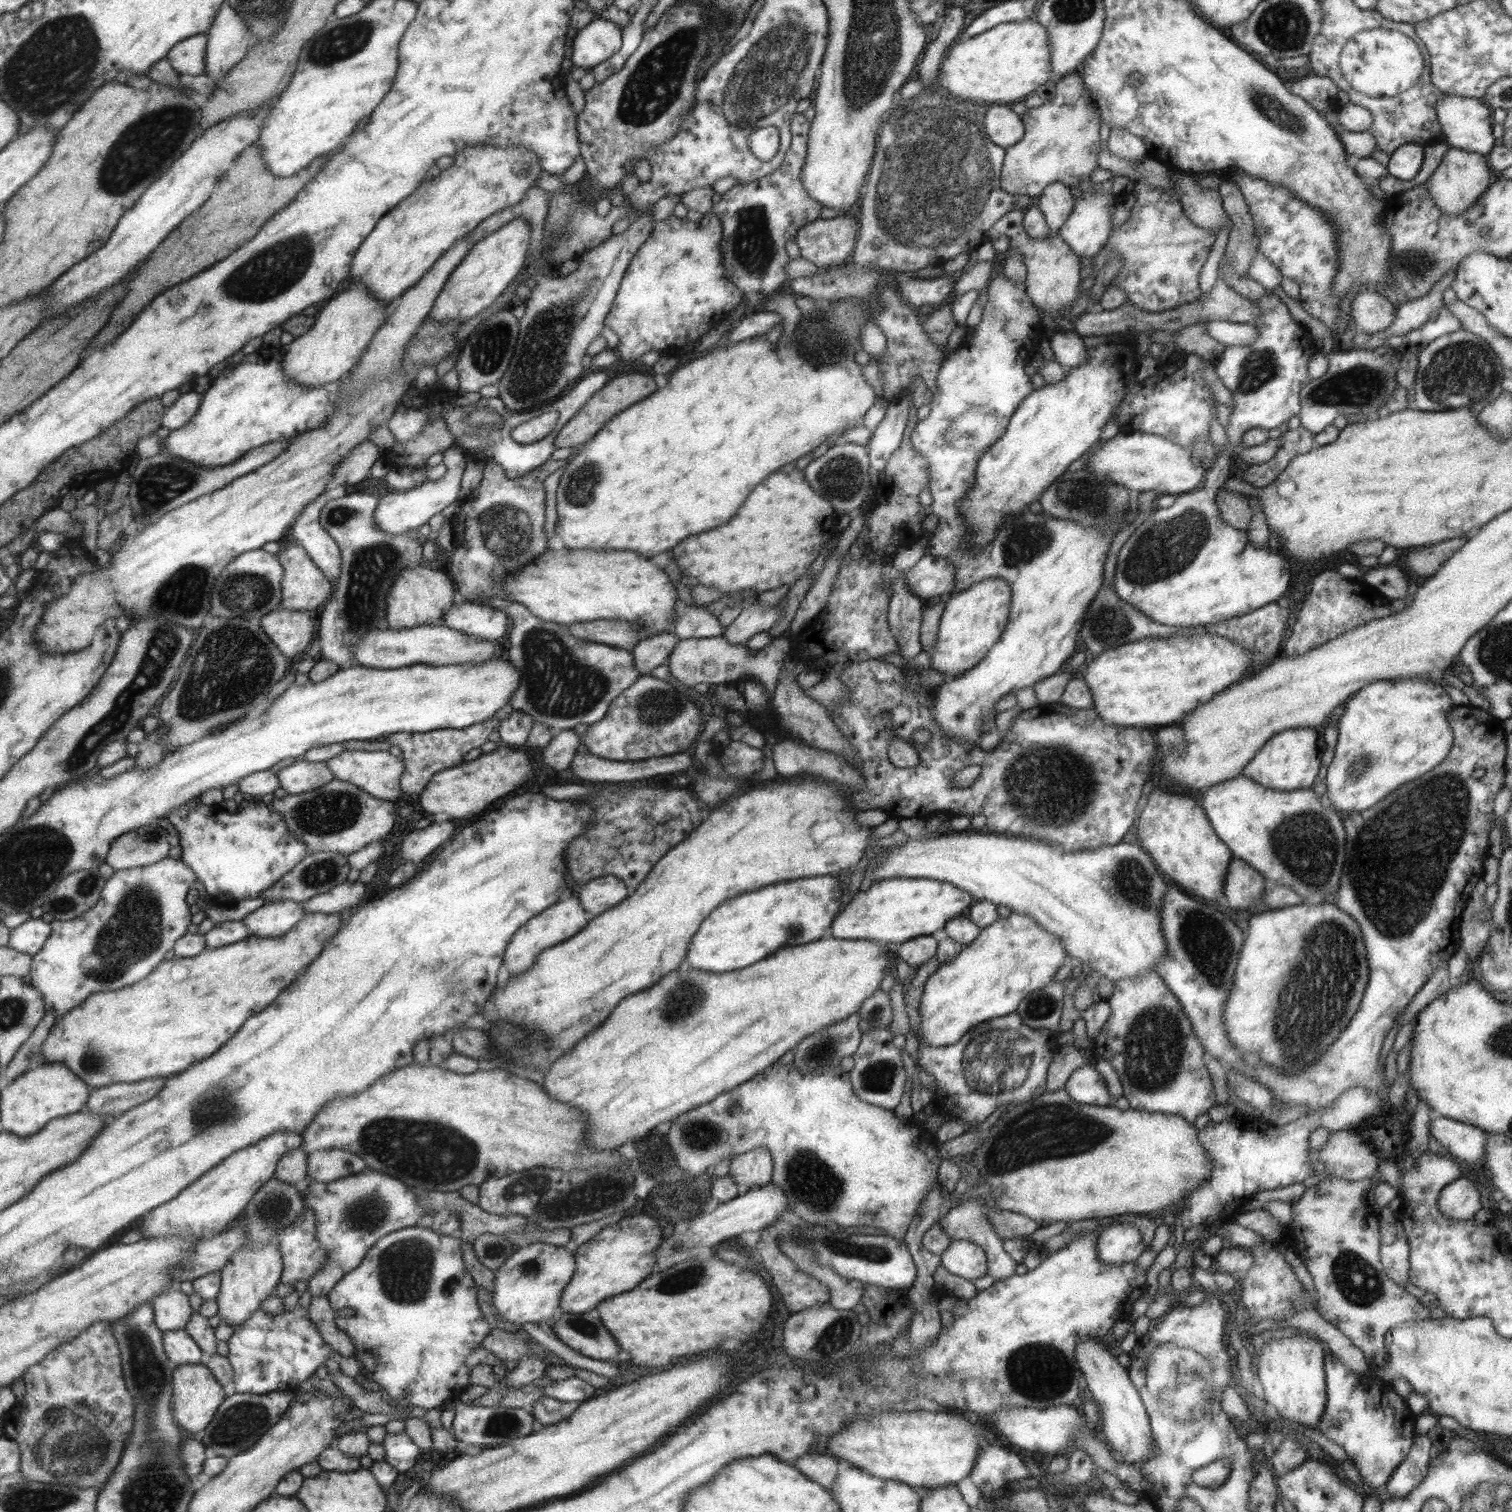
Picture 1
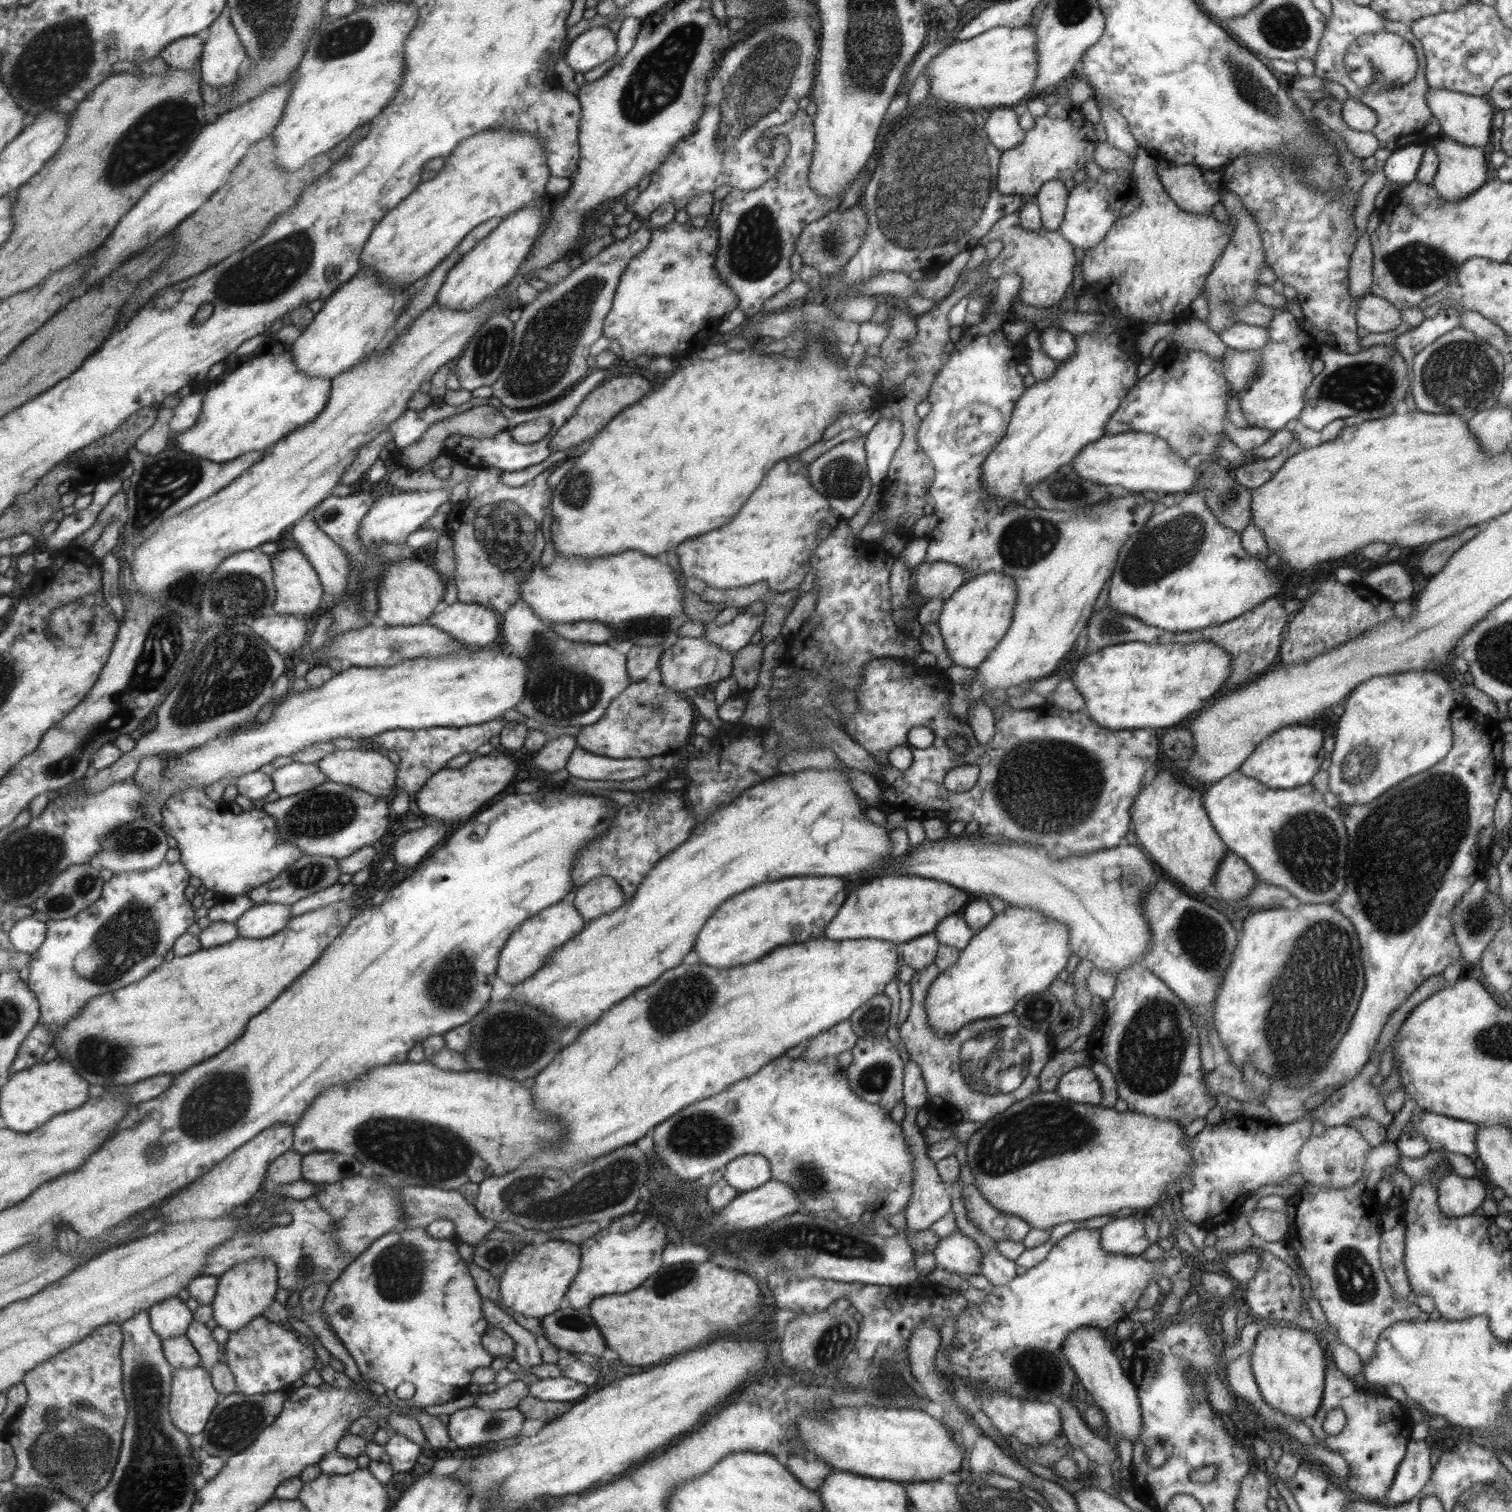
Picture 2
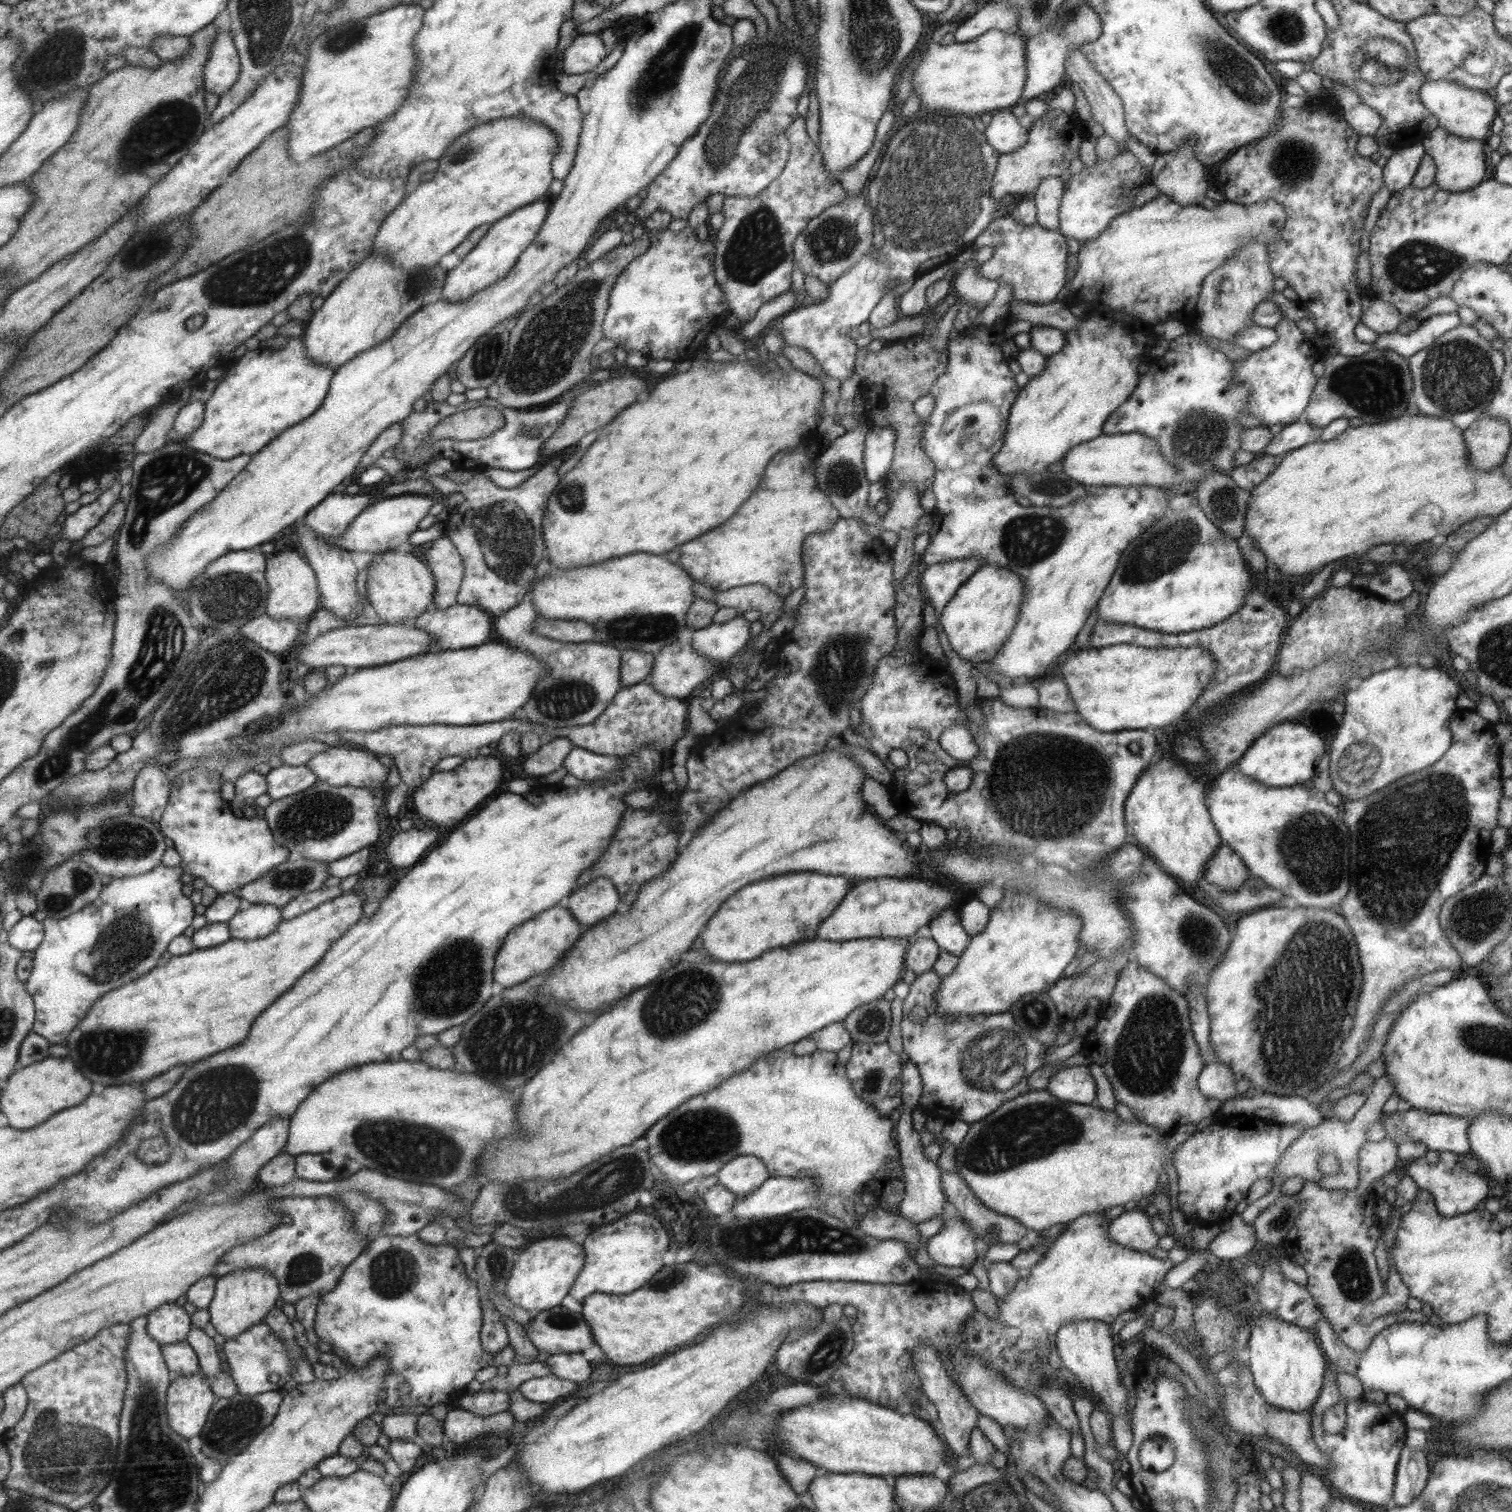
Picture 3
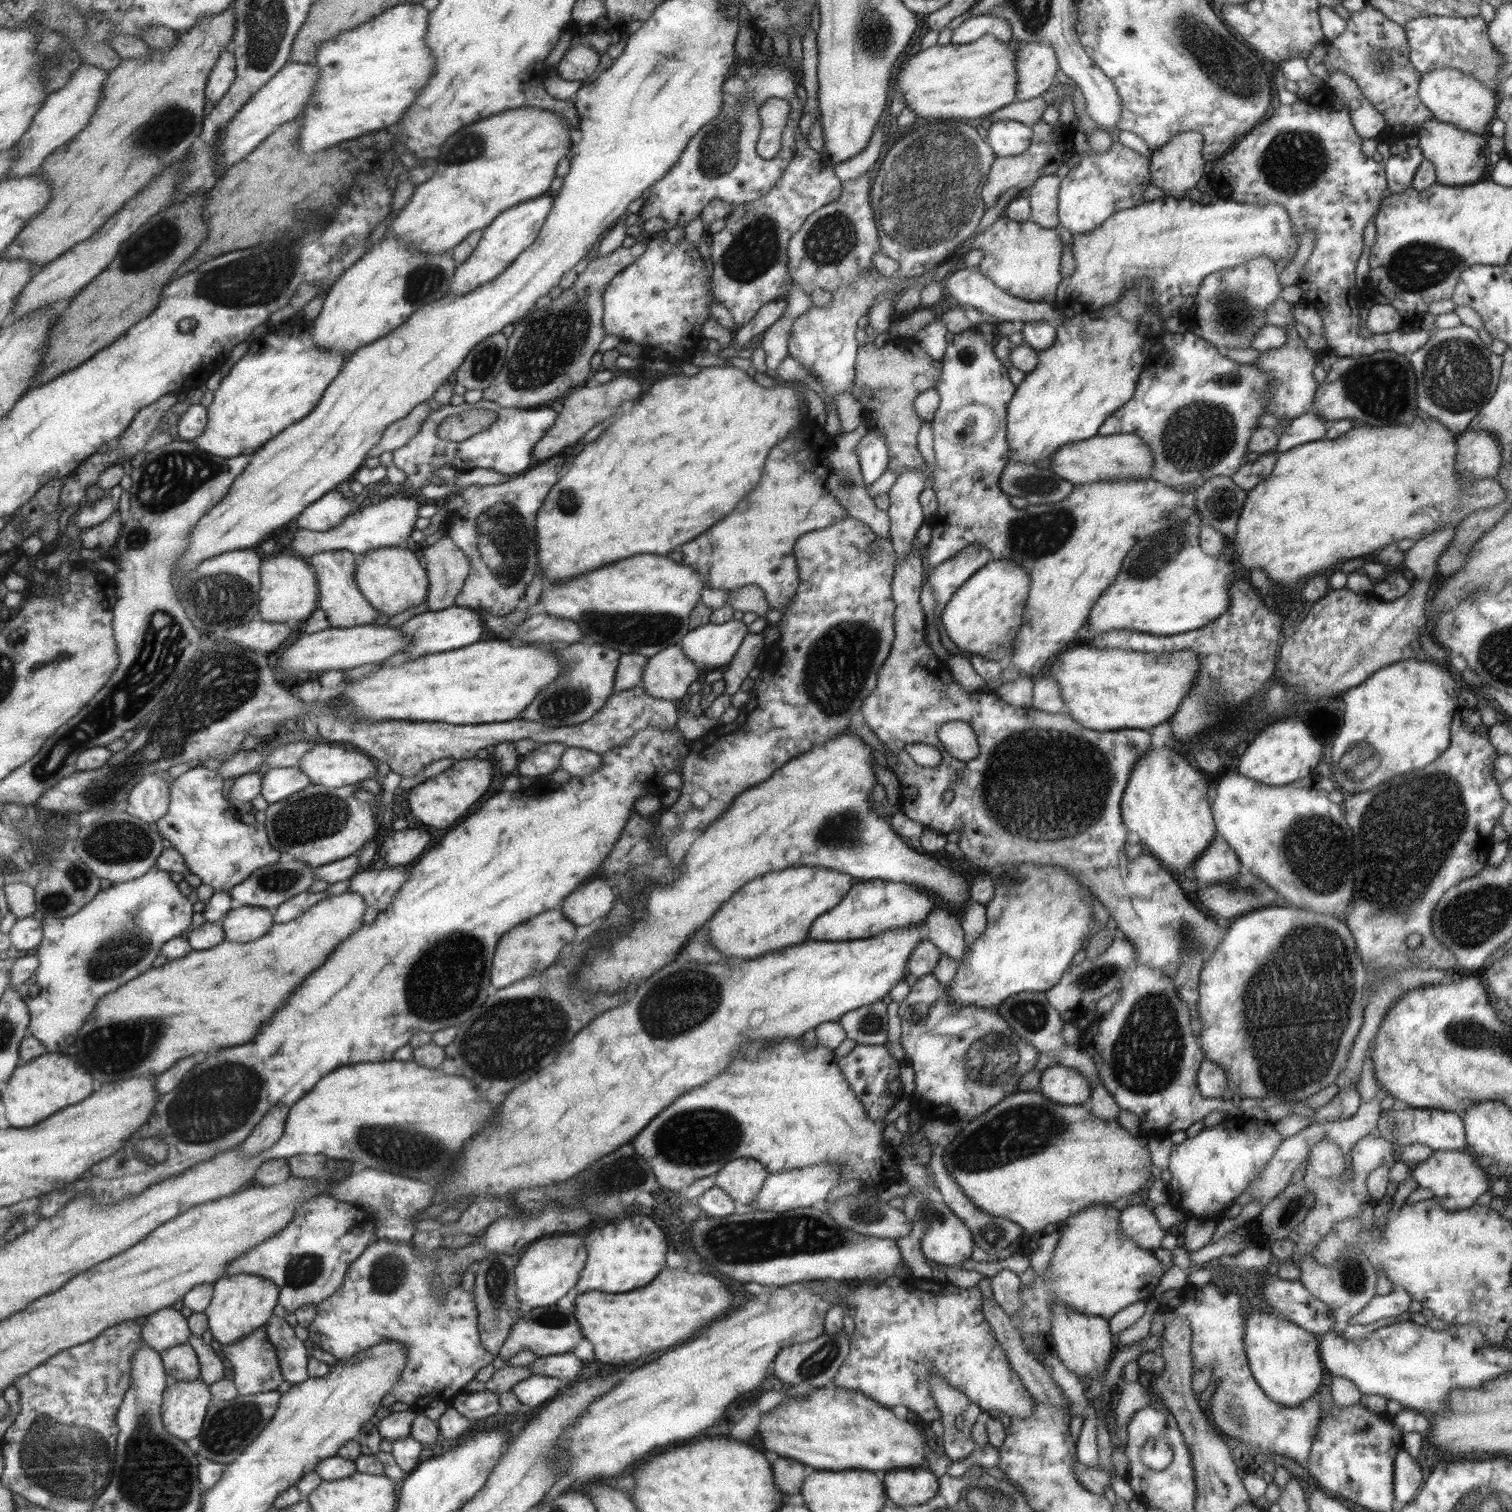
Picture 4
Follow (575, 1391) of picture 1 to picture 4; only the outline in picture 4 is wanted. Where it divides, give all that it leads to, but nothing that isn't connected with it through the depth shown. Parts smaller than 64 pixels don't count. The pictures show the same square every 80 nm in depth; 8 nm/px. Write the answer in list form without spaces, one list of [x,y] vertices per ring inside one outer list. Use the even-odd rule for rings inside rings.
[[[531,1375],[516,1382],[509,1391],[521,1404],[533,1407],[552,1399],[567,1385],[569,1383],[565,1380],[551,1376]]]

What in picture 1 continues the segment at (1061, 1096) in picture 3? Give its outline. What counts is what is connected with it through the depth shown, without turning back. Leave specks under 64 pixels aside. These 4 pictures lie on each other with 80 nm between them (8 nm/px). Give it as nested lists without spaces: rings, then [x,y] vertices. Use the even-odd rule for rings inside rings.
[[[1084,1064],[1073,1070],[1063,1087],[1074,1102],[1092,1106],[1113,1105],[1105,1081],[1093,1064]]]

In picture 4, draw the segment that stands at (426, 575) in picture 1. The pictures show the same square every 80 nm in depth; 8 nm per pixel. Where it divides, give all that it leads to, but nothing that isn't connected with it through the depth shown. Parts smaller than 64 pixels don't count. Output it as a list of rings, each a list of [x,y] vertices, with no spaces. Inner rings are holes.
[[[399,546],[375,548],[363,553],[361,562],[354,566],[352,577],[365,600],[380,612],[379,616],[386,616],[387,619],[418,605],[426,598],[428,582],[425,569],[419,565],[413,552]]]

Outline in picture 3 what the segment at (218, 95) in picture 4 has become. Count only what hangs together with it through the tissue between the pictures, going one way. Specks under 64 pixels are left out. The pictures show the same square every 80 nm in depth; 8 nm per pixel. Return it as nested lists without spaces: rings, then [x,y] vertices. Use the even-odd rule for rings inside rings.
[[[222,11],[212,23],[216,25],[216,35],[213,36],[207,63],[203,67],[203,86],[205,92],[220,96],[235,84],[241,67],[231,39],[228,12]]]

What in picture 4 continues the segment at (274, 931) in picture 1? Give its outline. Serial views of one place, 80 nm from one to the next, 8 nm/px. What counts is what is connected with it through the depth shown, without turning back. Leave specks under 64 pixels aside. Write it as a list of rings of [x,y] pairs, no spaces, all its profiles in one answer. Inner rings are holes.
[[[234,905],[222,918],[221,926],[225,941],[245,943],[265,934],[273,923],[267,908]]]

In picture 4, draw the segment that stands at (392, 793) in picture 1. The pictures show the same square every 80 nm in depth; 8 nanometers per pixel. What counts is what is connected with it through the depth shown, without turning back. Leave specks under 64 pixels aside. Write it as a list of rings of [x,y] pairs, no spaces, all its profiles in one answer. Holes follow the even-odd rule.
[[[315,741],[299,758],[297,769],[308,778],[310,784],[337,788],[371,779],[377,768],[368,755],[347,752],[343,748],[330,746],[324,741]]]

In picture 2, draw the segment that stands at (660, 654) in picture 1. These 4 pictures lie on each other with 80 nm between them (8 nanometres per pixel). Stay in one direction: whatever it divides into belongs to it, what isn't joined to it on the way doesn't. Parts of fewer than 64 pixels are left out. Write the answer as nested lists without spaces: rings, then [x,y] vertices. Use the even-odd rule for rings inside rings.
[[[668,643],[655,646],[633,645],[625,654],[625,672],[630,681],[637,681],[647,676],[659,662],[660,654]]]

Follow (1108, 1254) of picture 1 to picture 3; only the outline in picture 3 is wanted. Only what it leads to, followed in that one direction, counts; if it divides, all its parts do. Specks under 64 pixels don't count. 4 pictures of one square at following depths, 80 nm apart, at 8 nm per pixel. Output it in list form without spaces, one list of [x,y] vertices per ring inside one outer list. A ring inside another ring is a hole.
[[[1132,1209],[1123,1211],[1108,1224],[1107,1238],[1117,1245],[1139,1252],[1148,1252],[1158,1244],[1159,1237],[1155,1234],[1151,1224],[1151,1217],[1143,1210]]]

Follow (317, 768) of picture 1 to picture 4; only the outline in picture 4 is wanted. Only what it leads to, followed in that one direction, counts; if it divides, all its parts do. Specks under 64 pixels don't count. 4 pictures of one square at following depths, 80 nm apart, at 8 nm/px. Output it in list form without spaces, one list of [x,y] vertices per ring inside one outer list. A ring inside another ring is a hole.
[[[296,767],[269,769],[260,783],[260,794],[268,804],[273,804],[310,784],[305,774]]]

